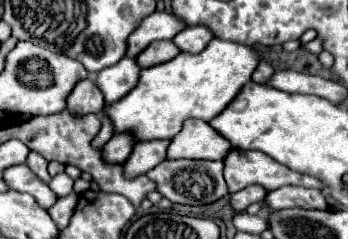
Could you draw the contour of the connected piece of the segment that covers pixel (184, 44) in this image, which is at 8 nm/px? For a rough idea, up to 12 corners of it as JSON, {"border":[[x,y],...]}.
{"border":[[188,26],[174,42],[182,52],[202,52],[214,38],[206,26]]}

